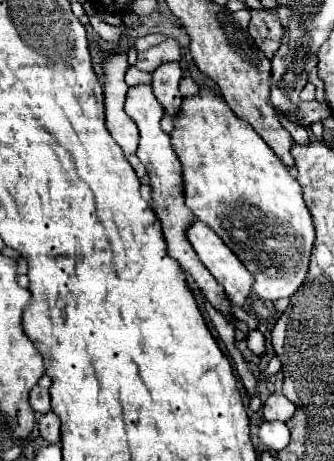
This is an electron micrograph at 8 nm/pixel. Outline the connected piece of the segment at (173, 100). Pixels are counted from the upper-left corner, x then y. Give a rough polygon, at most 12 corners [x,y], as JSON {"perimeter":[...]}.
{"perimeter":[[178,63],[152,73],[152,91],[164,111],[174,117],[182,95]]}

